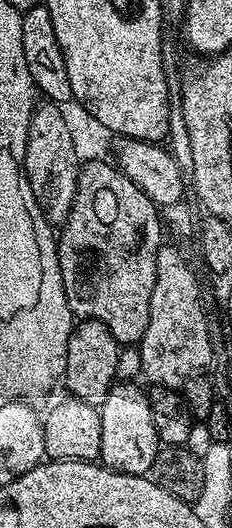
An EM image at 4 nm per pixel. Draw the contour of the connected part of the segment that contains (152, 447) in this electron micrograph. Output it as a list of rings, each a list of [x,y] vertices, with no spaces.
[[[134,381],[115,382],[106,400],[100,404],[100,459],[114,471],[149,476],[154,471],[160,440],[156,433],[156,421],[152,417],[150,396],[145,390],[141,391],[138,385]]]

